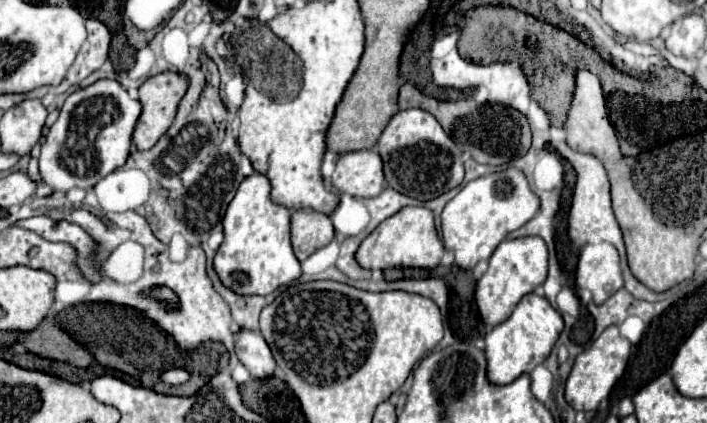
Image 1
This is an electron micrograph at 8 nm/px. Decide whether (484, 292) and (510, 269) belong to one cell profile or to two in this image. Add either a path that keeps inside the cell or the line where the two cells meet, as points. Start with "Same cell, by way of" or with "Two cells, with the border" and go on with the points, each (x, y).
Same cell, by way of (488, 279), (501, 277)

